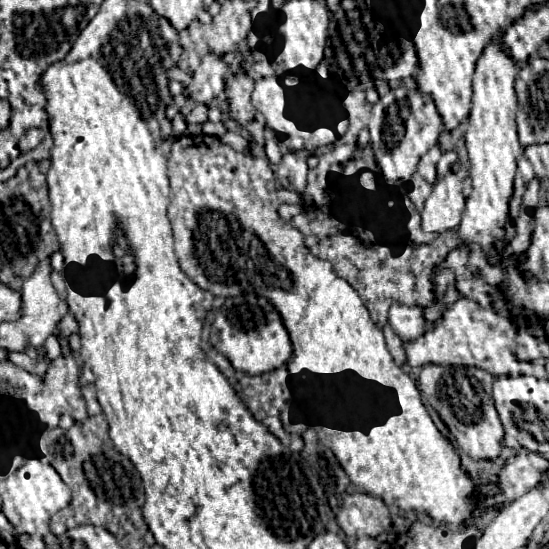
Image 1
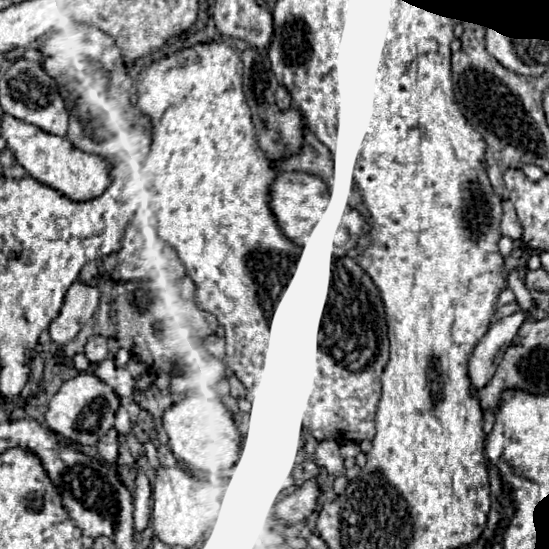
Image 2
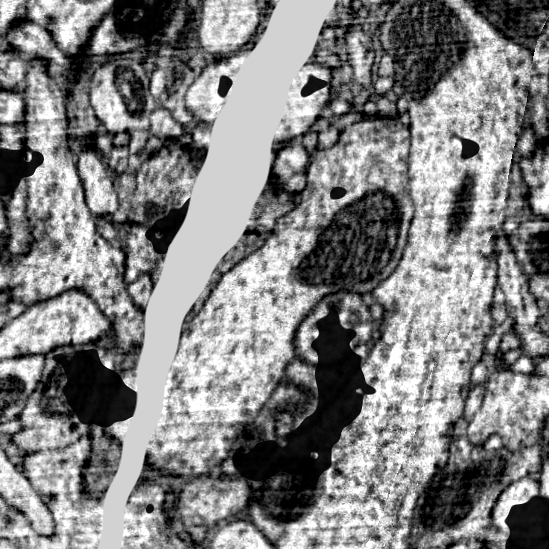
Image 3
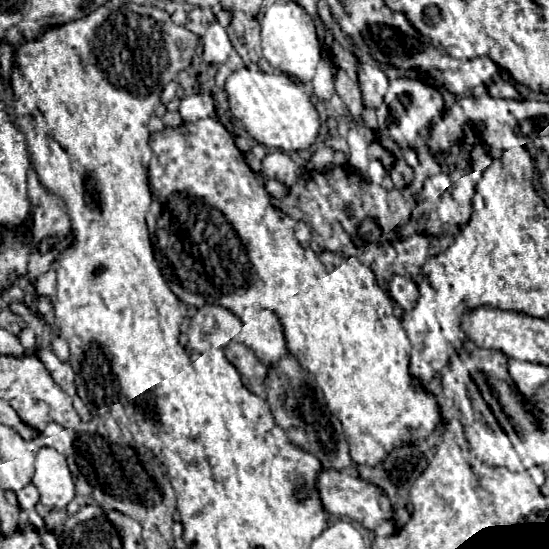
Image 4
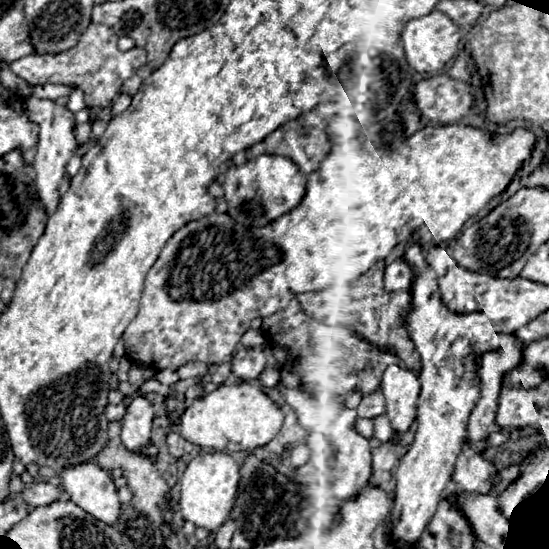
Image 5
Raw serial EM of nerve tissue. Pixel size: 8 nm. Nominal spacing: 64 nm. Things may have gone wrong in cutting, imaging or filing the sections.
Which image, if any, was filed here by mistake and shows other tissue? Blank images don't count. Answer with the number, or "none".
none

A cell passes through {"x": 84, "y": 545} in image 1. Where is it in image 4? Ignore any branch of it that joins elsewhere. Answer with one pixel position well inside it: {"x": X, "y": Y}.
{"x": 103, "y": 548}

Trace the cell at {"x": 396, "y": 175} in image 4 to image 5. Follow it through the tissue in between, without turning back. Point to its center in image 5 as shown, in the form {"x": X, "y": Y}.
{"x": 371, "y": 405}

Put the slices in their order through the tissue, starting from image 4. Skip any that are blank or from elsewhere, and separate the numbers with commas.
4, 2, 3, 5, 1

